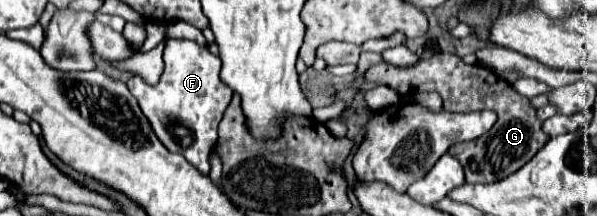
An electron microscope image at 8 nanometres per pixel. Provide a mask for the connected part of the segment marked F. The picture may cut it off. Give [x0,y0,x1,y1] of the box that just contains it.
[128,39,234,175]

